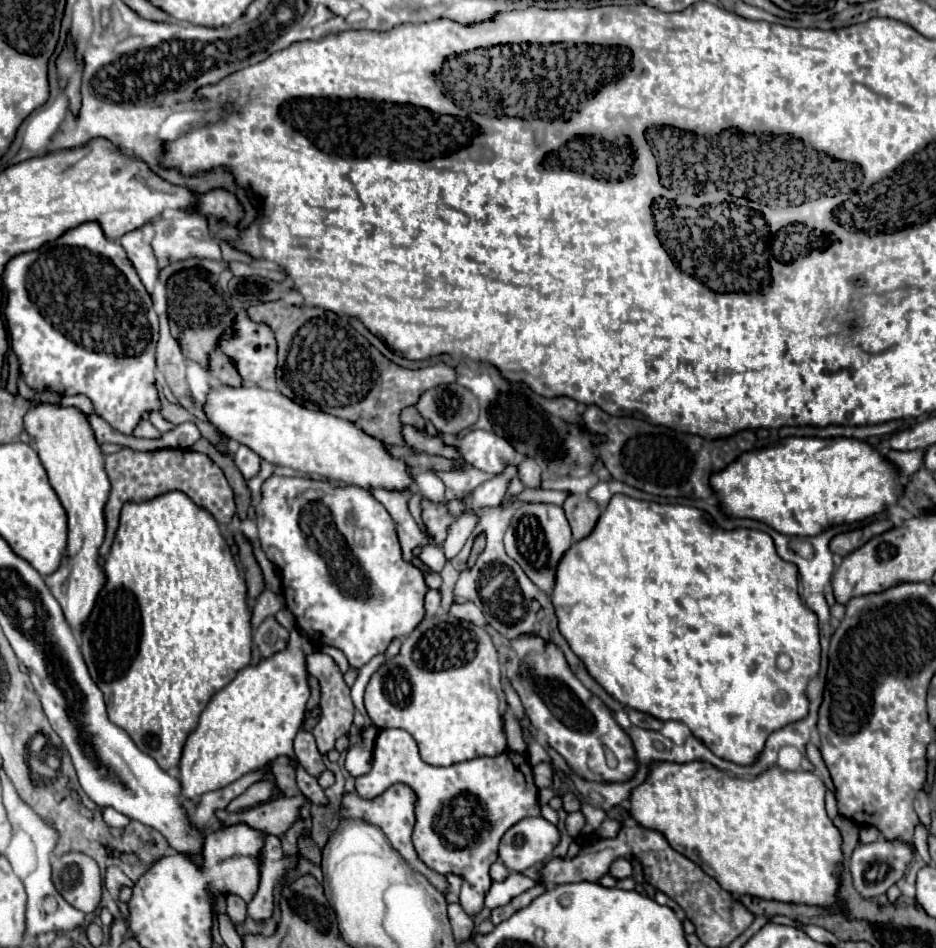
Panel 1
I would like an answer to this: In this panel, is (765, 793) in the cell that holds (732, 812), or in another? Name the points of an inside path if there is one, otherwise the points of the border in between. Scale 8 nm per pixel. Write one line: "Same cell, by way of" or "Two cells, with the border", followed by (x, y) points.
Same cell, by way of (739, 811), (747, 809), (763, 801)

